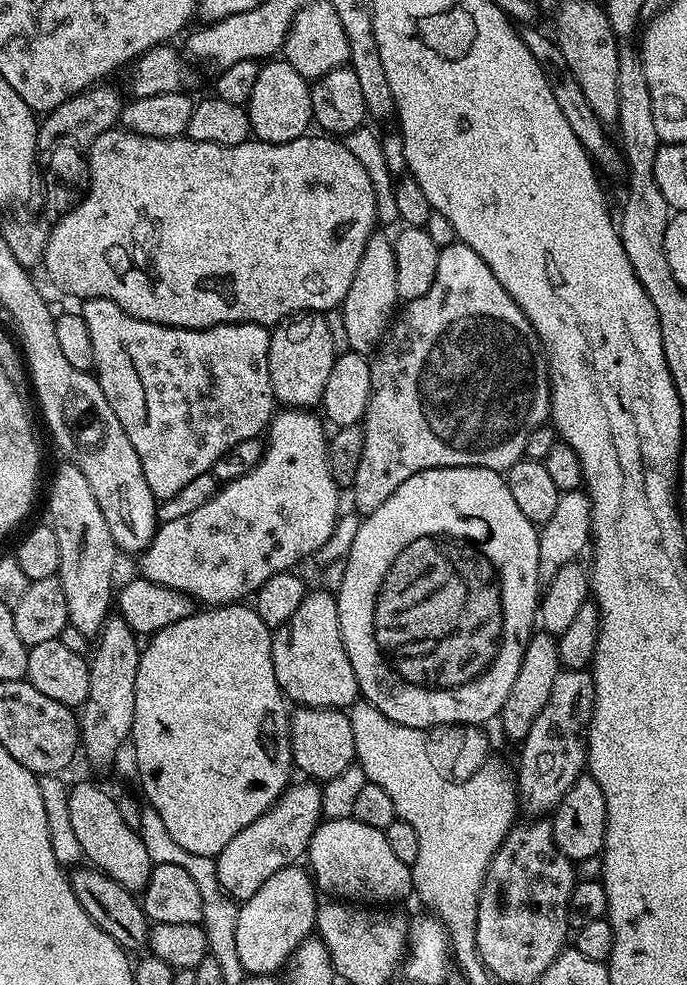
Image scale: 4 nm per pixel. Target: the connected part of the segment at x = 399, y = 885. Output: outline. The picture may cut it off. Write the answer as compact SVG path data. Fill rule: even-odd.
M352 817L321 821L311 836L310 846L306 853L306 862L317 889L321 893L326 892L334 895L331 896L334 898L366 904L379 904L378 902L390 902L411 897L414 892L411 865L399 861L394 850L390 847L390 842L387 842L383 829L367 826L367 824L358 822Z

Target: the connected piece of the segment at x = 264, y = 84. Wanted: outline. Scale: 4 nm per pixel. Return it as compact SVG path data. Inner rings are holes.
M276 58L267 61L260 69L253 93L248 100L248 117L253 137L268 144L281 144L307 133L312 119L312 94L309 81L304 80L290 64Z

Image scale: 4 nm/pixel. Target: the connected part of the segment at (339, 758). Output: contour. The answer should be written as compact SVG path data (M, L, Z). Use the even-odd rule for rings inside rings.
M300 706L291 713L288 729L292 739L292 763L313 781L323 782L334 778L355 761L354 730L350 730L347 711Z

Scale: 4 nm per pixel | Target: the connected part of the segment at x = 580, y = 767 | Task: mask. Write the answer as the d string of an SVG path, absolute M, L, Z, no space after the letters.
M564 668L554 678L550 699L542 706L542 714L534 718L530 734L519 745L520 769L514 779L518 789L518 808L532 818L551 813L560 799L574 786L588 763L588 727L594 710L594 682L591 671Z

